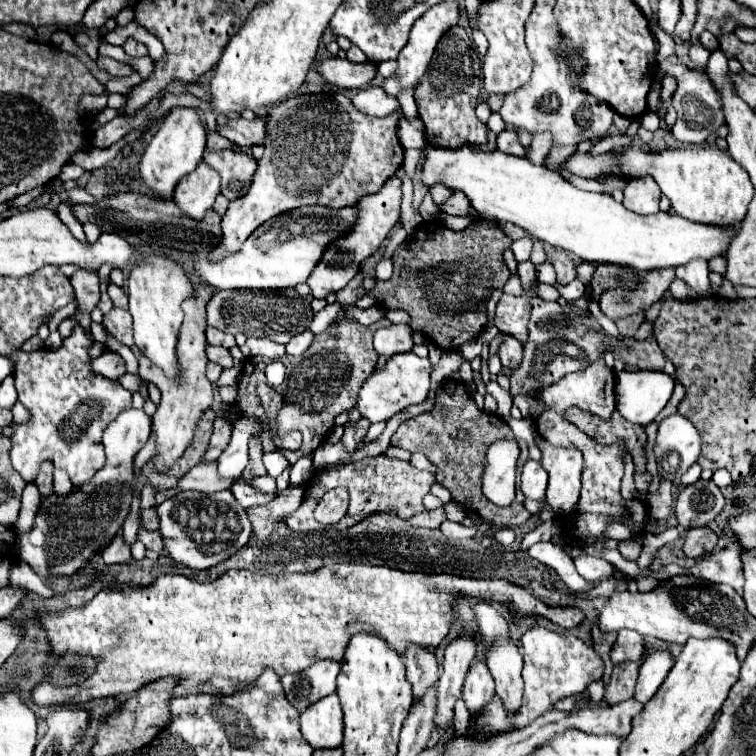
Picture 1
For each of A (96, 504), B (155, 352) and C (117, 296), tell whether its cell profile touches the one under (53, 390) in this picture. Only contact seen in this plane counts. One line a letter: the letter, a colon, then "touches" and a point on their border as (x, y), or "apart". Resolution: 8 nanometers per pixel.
A: touches (104, 447)
B: apart
C: apart

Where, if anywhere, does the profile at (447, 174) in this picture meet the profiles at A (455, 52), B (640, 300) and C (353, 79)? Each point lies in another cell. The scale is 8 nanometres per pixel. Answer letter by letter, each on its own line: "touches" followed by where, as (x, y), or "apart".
A: touches (448, 148)
B: touches (659, 268)
C: apart

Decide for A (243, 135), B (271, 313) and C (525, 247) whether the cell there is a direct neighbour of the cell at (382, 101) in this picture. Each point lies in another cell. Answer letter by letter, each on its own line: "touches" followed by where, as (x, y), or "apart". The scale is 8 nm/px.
A: apart
B: apart
C: apart

